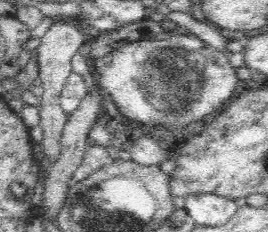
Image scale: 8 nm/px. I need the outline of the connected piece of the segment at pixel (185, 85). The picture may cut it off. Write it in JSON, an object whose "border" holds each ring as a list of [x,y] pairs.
{"border":[[[171,33],[164,39],[146,39],[123,44],[103,57],[94,59],[97,67],[95,83],[97,87],[107,90],[119,111],[127,118],[170,132],[173,128],[197,122],[227,105],[240,81],[236,68],[231,66],[227,56],[228,52],[211,47],[198,37],[195,38],[195,35]]]}

